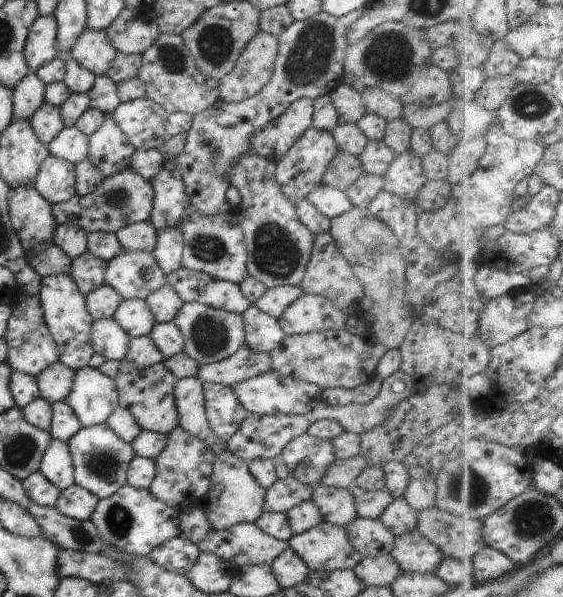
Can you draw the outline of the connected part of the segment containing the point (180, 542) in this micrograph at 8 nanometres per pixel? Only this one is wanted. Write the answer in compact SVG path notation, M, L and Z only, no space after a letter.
M179 536L168 539L160 547L156 547L148 559L164 567L166 571L185 575L196 565L200 553L197 545Z

